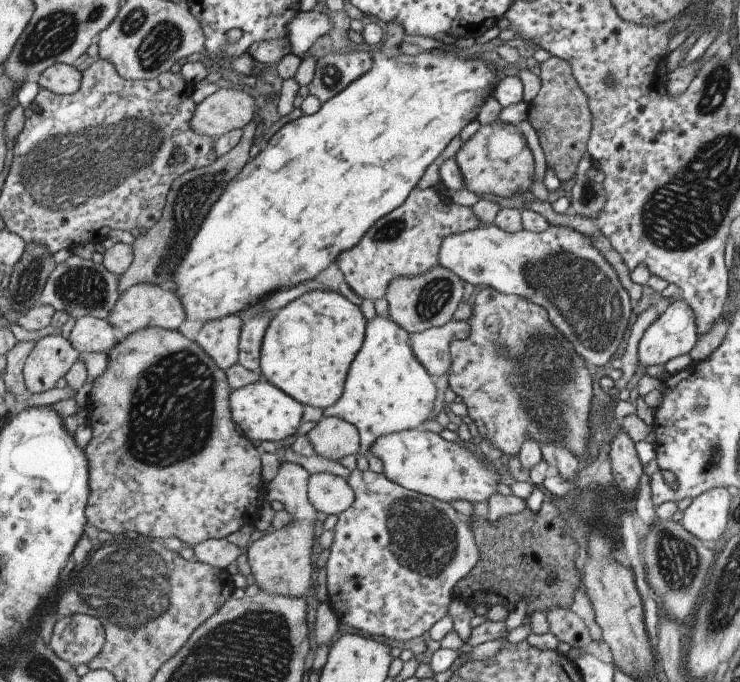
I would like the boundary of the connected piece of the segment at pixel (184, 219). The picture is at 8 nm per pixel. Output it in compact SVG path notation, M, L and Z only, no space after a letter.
M251 120L241 130L242 134L237 144L229 152L219 156L207 166L180 174L179 178L171 184L159 220L143 235L133 238L130 246L133 260L127 266L127 270L119 275L119 282L117 282L119 293L139 282L164 286L170 290L175 288L175 284L171 282L171 274L175 272L175 266L179 266L179 262L183 260L183 254L187 252L189 242L195 236L195 230L199 230L199 224L207 216L207 210L211 208L215 198L219 198L219 194L225 190L226 183L239 174L239 170L245 166L249 158L249 148L257 129Z

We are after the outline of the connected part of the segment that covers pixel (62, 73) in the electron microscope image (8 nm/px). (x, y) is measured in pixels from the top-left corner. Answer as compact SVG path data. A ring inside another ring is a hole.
M59 63L45 68L35 81L39 89L57 95L71 95L80 88L81 74L73 66Z

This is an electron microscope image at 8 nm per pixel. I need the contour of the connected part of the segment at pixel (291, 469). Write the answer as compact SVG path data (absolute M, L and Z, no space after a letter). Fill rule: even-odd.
M283 462L275 478L265 485L265 498L268 501L277 500L283 510L291 516L291 522L281 530L270 529L265 534L249 543L245 551L250 574L260 593L276 594L277 596L291 596L302 598L314 586L311 580L314 566L310 556L312 544L315 540L313 530L317 510L311 506L306 494L306 484L309 473L295 463Z

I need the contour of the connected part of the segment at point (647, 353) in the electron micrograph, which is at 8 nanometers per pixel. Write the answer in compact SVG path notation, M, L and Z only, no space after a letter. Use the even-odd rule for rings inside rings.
M684 298L674 301L645 328L637 344L637 363L644 368L652 365L664 366L670 359L688 354L696 340L697 328L693 310L687 306Z

